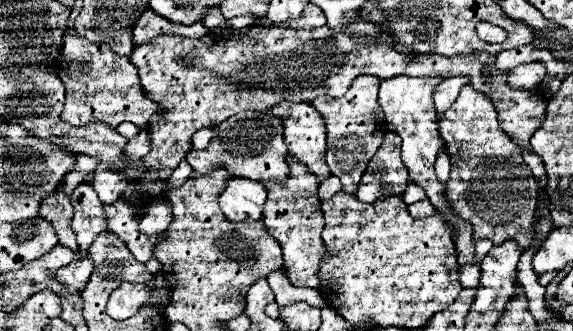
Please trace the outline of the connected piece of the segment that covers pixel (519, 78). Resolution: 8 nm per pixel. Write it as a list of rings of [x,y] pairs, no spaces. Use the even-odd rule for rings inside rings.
[[[533,62],[533,64],[525,64],[509,70],[507,80],[513,88],[533,88],[545,78],[545,74],[547,74],[545,66],[541,62]]]

